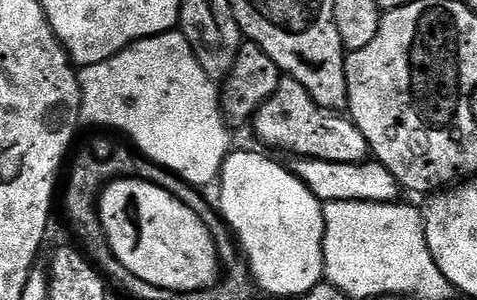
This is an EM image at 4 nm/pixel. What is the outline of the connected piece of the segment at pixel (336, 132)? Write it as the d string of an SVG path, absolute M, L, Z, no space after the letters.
M283 78L272 96L254 115L252 129L262 144L291 152L291 157L307 160L327 160L337 164L361 164L371 155L364 134L345 115L322 108L300 86L300 82Z

